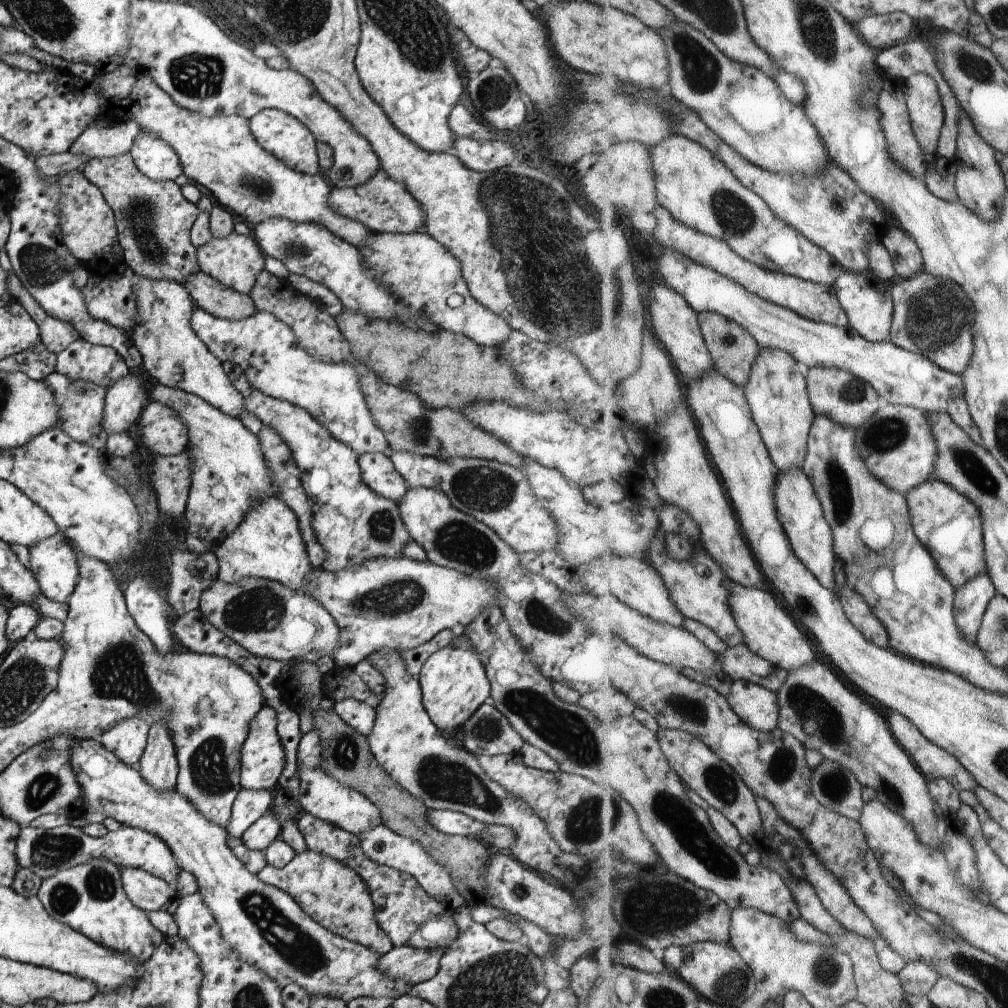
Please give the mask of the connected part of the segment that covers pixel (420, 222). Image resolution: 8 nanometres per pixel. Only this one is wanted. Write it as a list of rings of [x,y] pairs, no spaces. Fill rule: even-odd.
[[[382,168],[366,184],[359,187],[336,188],[332,186],[328,202],[330,208],[340,216],[361,222],[370,232],[374,233],[405,235],[421,232],[425,226],[425,214],[419,202],[402,183],[392,180]]]

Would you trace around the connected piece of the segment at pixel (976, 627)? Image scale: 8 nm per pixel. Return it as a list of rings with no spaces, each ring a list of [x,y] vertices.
[[[990,574],[980,575],[965,587],[959,588],[956,614],[963,635],[973,644],[978,644],[985,616],[999,588]]]

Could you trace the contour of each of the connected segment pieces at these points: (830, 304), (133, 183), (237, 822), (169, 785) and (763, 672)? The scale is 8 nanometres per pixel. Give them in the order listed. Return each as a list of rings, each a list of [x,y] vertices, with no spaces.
[[[662,206],[654,213],[659,218],[655,237],[664,247],[670,246],[681,251],[686,256],[697,260],[698,263],[701,262],[706,266],[723,272],[729,279],[744,285],[749,291],[763,296],[766,300],[791,308],[802,316],[807,316],[820,322],[851,327],[851,316],[844,308],[835,285],[806,280],[799,276],[792,276],[790,273],[772,272],[772,269],[764,268],[764,265],[756,264],[756,261],[746,259],[723,238],[706,234],[688,226],[685,222],[677,219],[669,208]]]
[[[129,154],[107,159],[90,159],[81,169],[83,175],[95,184],[103,194],[108,206],[115,216],[118,231],[119,246],[123,252],[122,262],[125,262],[134,274],[139,274],[152,280],[174,281],[185,286],[187,278],[201,271],[197,259],[197,248],[191,243],[189,234],[194,221],[201,210],[198,205],[188,201],[174,181],[155,181],[144,176],[136,168]]]
[[[242,788],[236,795],[231,810],[231,819],[226,826],[230,836],[241,838],[242,833],[261,816],[273,810],[271,791],[255,791]]]
[[[162,723],[149,727],[148,744],[139,762],[142,778],[158,792],[174,791],[179,764],[169,728]]]
[[[747,642],[730,647],[720,655],[719,667],[733,679],[749,680],[780,692],[791,675],[787,668],[774,664],[771,660],[754,652]]]

